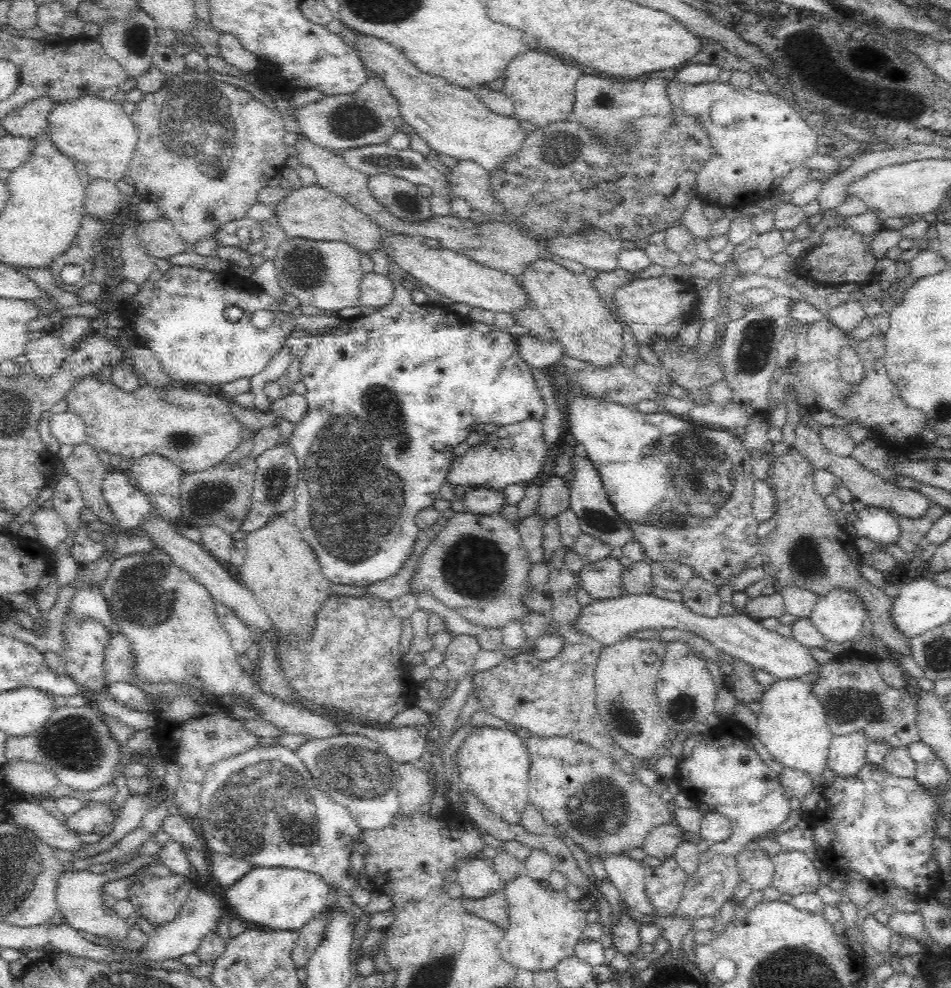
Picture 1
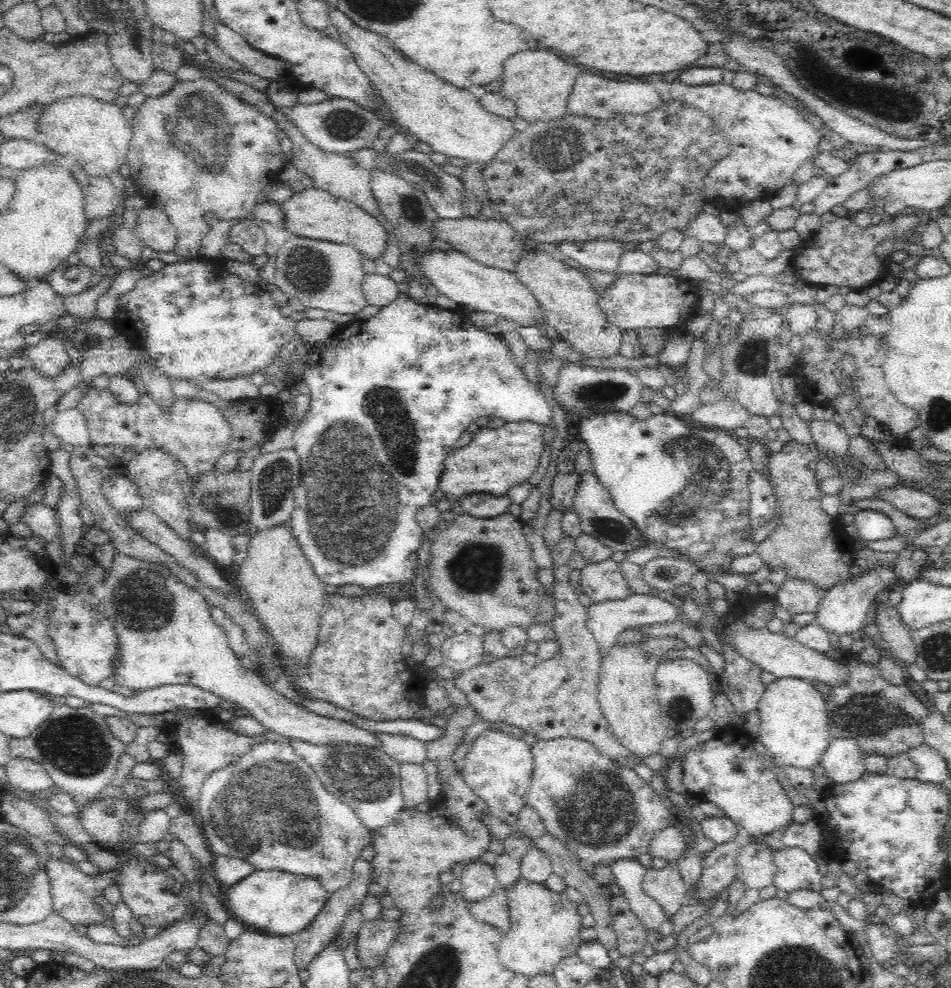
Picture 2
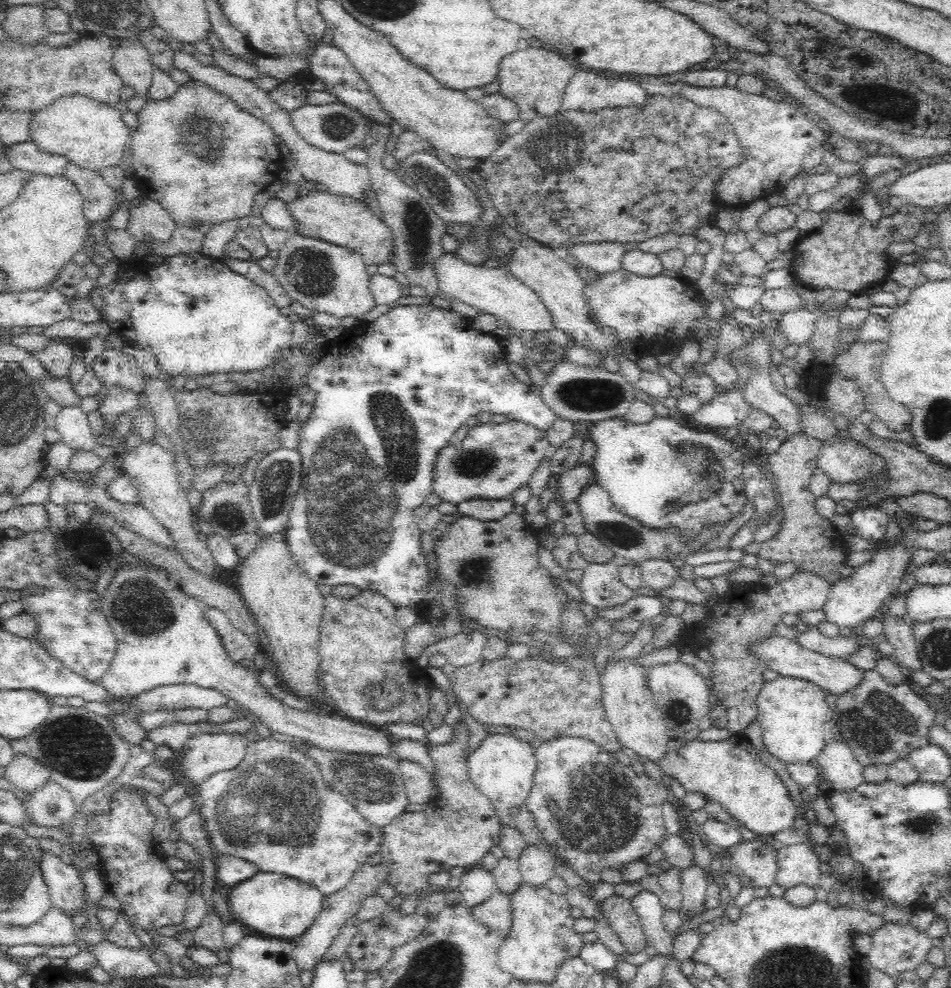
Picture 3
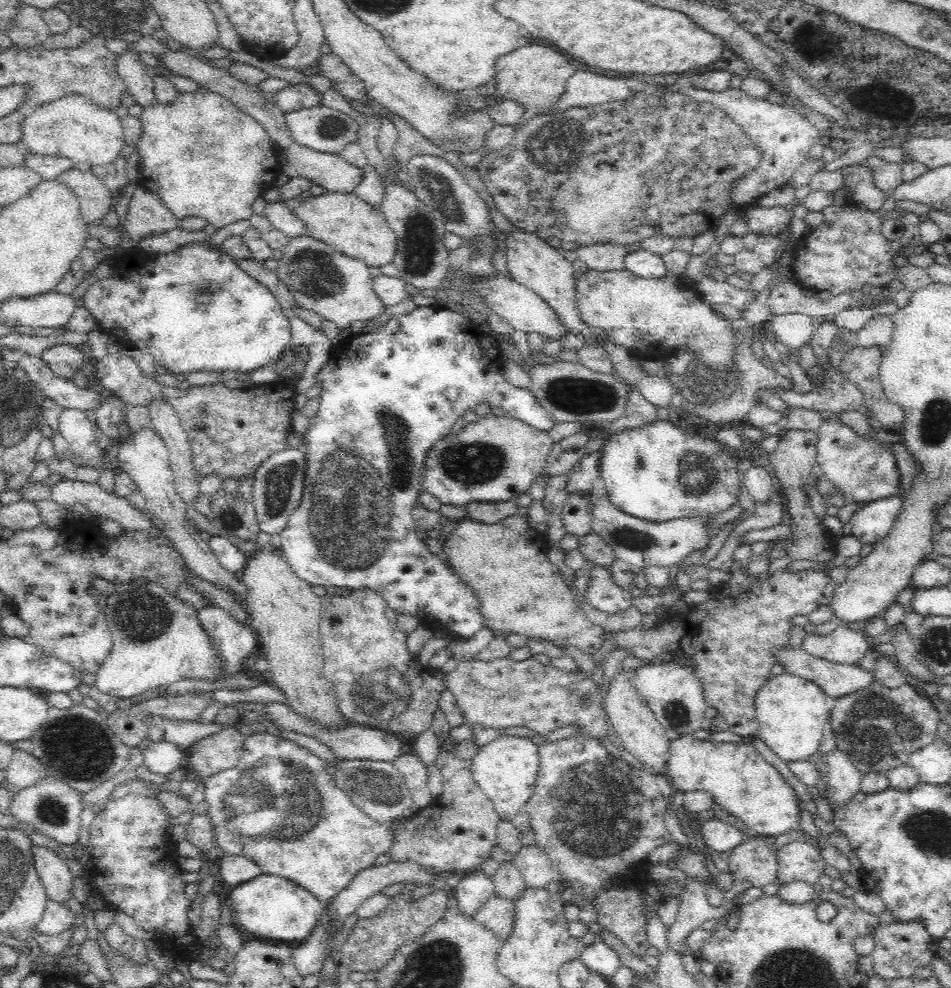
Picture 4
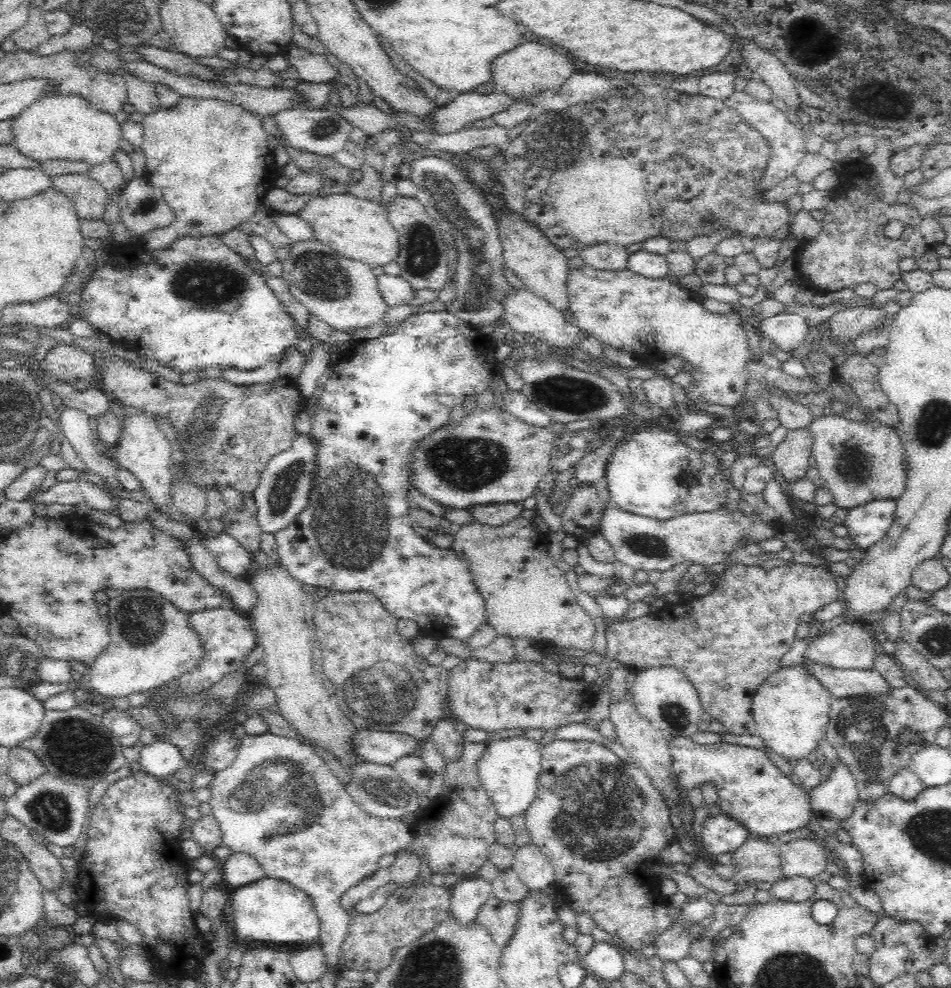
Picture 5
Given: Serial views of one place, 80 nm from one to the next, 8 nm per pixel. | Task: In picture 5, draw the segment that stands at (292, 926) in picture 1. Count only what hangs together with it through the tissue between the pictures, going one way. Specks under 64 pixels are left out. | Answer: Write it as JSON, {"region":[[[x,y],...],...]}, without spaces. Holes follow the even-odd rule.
{"region":[[[264,876],[231,889],[234,940],[244,942],[272,942],[272,944],[298,944],[315,942],[319,938],[320,919],[313,900],[299,888],[280,880]]]}

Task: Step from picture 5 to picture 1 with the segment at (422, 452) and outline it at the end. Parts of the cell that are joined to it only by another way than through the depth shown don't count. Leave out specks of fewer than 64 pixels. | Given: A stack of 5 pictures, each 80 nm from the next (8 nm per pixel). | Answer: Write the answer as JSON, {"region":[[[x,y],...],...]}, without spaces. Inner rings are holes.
{"region":[[[524,419],[516,424],[499,427],[499,429],[482,437],[482,442],[470,447],[462,457],[454,457],[451,462],[447,481],[451,486],[488,486],[494,490],[502,490],[511,484],[522,481],[537,481],[543,474],[548,460],[542,421]]]}

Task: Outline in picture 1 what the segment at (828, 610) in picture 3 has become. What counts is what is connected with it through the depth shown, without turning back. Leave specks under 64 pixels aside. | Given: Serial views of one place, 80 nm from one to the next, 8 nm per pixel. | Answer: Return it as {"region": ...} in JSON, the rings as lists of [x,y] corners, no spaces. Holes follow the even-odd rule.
{"region":[[[836,589],[820,595],[808,617],[826,642],[842,645],[860,638],[866,613],[860,597]]]}

